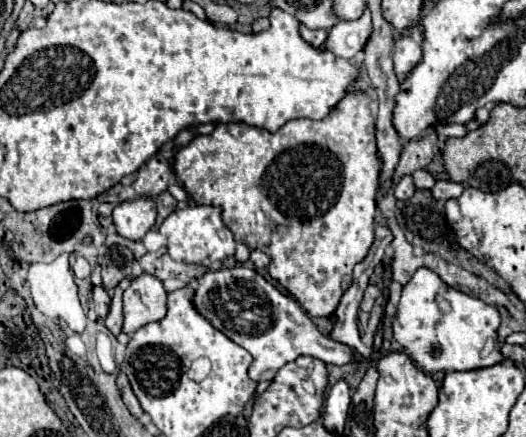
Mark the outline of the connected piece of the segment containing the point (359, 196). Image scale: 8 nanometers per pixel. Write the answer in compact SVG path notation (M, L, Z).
M347 93L345 99L329 113L329 117L321 121L313 119L291 119L287 121L277 133L269 133L265 129L257 127L241 127L241 123L219 123L211 135L197 135L193 137L191 145L183 147L177 157L173 171L177 175L177 183L193 197L197 205L215 205L221 207L221 215L225 219L225 225L233 231L235 241L245 243L249 249L259 249L271 257L271 263L267 267L269 275L285 287L311 317L329 317L337 309L343 293L349 289L353 281L353 267L365 259L369 253L369 247L373 245L373 217L375 217L375 197L377 197L377 185L379 185L379 159L377 159L377 147L375 147L375 117L371 111L369 95L365 93Z

